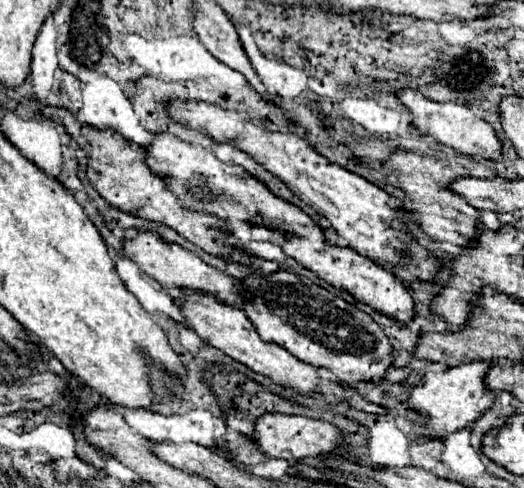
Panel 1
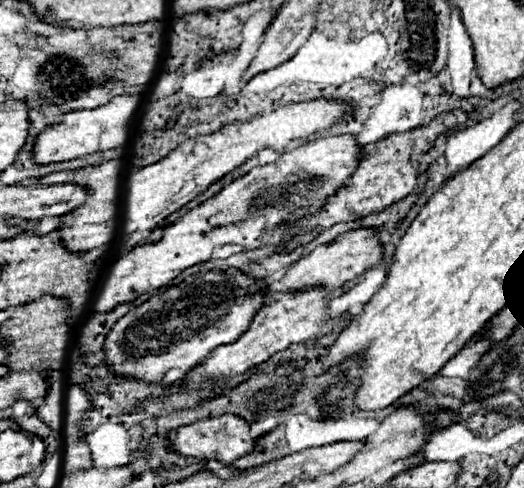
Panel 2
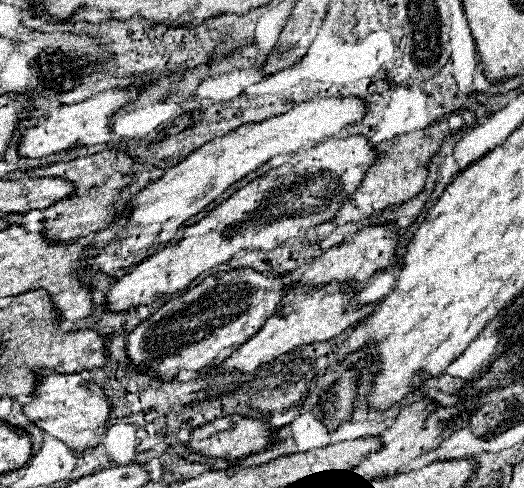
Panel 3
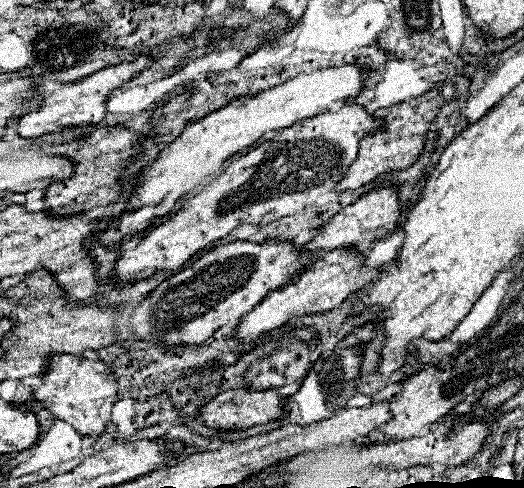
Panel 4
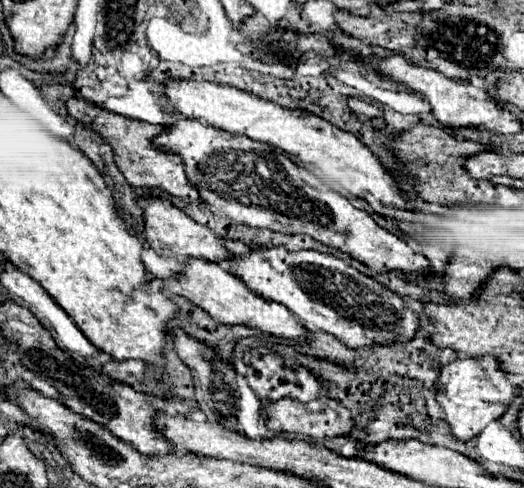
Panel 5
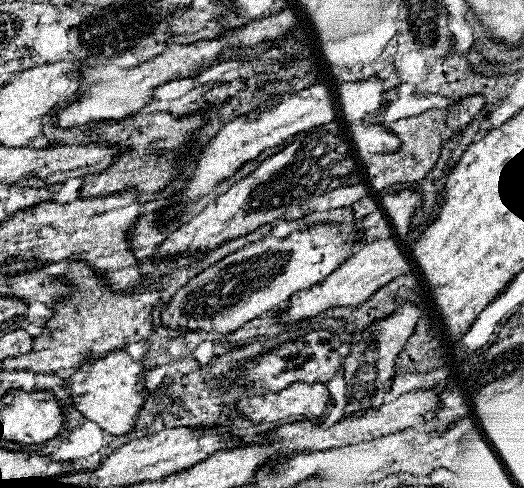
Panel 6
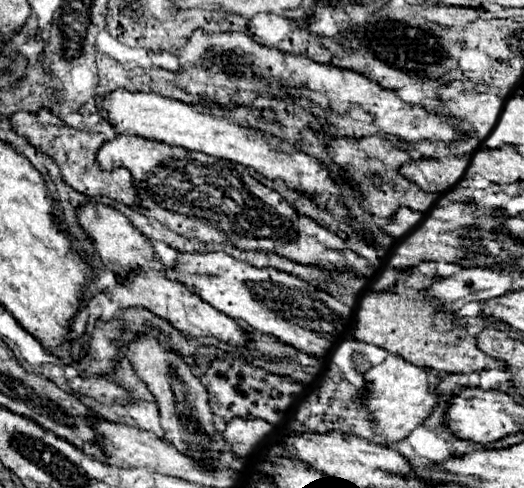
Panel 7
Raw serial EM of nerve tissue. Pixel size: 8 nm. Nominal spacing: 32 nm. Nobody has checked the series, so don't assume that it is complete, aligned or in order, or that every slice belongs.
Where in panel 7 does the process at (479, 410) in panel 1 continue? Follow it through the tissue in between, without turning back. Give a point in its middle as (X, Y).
(398, 395)

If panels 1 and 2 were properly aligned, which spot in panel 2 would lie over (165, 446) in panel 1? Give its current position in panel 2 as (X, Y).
(337, 451)

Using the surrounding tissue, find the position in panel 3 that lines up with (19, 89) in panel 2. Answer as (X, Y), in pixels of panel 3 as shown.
(6, 87)

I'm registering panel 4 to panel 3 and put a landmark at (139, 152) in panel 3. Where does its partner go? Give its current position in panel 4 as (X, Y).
(134, 130)

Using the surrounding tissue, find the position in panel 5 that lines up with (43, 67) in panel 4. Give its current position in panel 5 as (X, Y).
(494, 66)

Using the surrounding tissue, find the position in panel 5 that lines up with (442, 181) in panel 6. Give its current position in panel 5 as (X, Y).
(109, 184)

